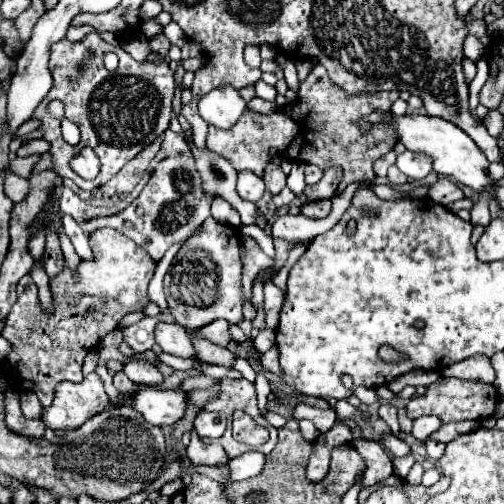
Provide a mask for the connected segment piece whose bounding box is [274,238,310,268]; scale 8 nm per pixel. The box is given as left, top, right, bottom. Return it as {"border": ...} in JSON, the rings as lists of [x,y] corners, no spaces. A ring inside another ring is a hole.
{"border":[[[274,238],[274,246],[276,246],[274,262],[276,262],[276,268],[282,268],[282,266],[284,266],[286,258],[288,258],[288,250],[290,250],[290,246],[296,246],[296,244],[308,246],[310,242],[286,242],[286,240],[280,240],[280,238]]]}

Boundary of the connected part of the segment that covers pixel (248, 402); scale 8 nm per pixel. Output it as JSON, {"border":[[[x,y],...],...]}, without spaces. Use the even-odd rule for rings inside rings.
{"border":[[[224,378],[220,384],[220,394],[216,400],[208,402],[204,406],[204,410],[220,410],[220,412],[228,412],[230,420],[232,420],[232,412],[234,410],[244,410],[246,414],[250,414],[260,426],[264,426],[270,432],[270,440],[264,446],[258,446],[258,450],[262,454],[272,452],[272,448],[276,446],[276,438],[278,438],[278,430],[274,426],[268,424],[268,420],[264,416],[258,414],[256,408],[256,388],[248,382],[248,380],[228,380]]]}

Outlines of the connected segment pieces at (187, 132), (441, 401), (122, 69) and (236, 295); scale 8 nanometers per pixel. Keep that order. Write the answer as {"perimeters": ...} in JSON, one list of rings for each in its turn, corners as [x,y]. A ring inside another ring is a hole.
{"perimeters":[[[[182,114],[178,116],[178,120],[180,120],[182,132],[184,132],[184,140],[186,140],[188,148],[192,150],[192,154],[196,158],[196,170],[202,176],[206,196],[226,200],[234,210],[238,210],[242,224],[254,224],[256,204],[254,202],[244,202],[236,194],[236,170],[220,154],[214,154],[208,148],[196,148],[194,140],[192,140],[190,124],[186,122],[186,118],[182,118]]],[[[440,378],[428,386],[428,392],[424,396],[416,396],[408,402],[406,416],[410,420],[414,420],[424,414],[434,414],[444,424],[458,422],[458,420],[482,420],[482,418],[492,416],[496,402],[498,402],[498,392],[492,384],[468,382],[468,380],[460,380],[460,378]]],[[[92,32],[82,42],[70,42],[64,38],[62,42],[54,44],[50,50],[50,74],[54,78],[54,86],[46,100],[36,108],[34,116],[42,120],[44,140],[50,142],[50,154],[56,164],[56,174],[74,180],[82,190],[94,190],[106,184],[114,174],[120,172],[120,168],[128,160],[132,160],[170,126],[174,76],[168,64],[140,64],[120,46],[110,46],[108,42],[104,42],[98,32]],[[108,50],[116,52],[120,60],[114,72],[108,72],[102,64],[102,56]],[[90,52],[96,52],[96,58],[90,58]],[[82,60],[86,62],[84,72],[78,70],[78,64]],[[50,100],[62,100],[64,118],[72,120],[80,128],[82,140],[78,146],[70,146],[64,142],[60,134],[60,120],[48,114]],[[82,148],[92,148],[100,158],[100,174],[94,180],[84,180],[70,168],[70,160],[78,156]]],[[[208,218],[202,228],[190,236],[178,254],[174,264],[164,276],[164,292],[168,298],[170,314],[180,326],[202,328],[218,318],[230,324],[240,324],[242,316],[242,260],[240,260],[240,240],[238,230]]]]}

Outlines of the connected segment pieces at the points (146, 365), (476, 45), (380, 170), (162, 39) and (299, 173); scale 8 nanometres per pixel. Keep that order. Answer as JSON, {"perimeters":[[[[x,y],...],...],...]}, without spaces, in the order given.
{"perimeters":[[[[130,360],[128,362],[128,378],[134,384],[160,384],[162,382],[162,372],[156,368],[154,362],[146,360]]],[[[468,36],[466,38],[466,42],[464,42],[464,56],[468,60],[472,60],[474,64],[482,58],[482,44],[480,44],[480,40],[476,36]]],[[[394,150],[388,152],[388,154],[384,154],[382,158],[378,158],[378,160],[374,162],[374,172],[376,172],[376,176],[386,176],[386,170],[388,170],[394,162],[396,162],[396,152],[394,152]]],[[[158,34],[156,38],[152,38],[152,40],[150,40],[150,46],[152,46],[152,50],[158,52],[160,56],[166,56],[168,50],[170,50],[170,42],[168,42],[168,38],[166,38],[164,34]]],[[[294,164],[292,166],[292,172],[288,176],[288,188],[296,194],[302,194],[304,192],[304,164]]]]}

